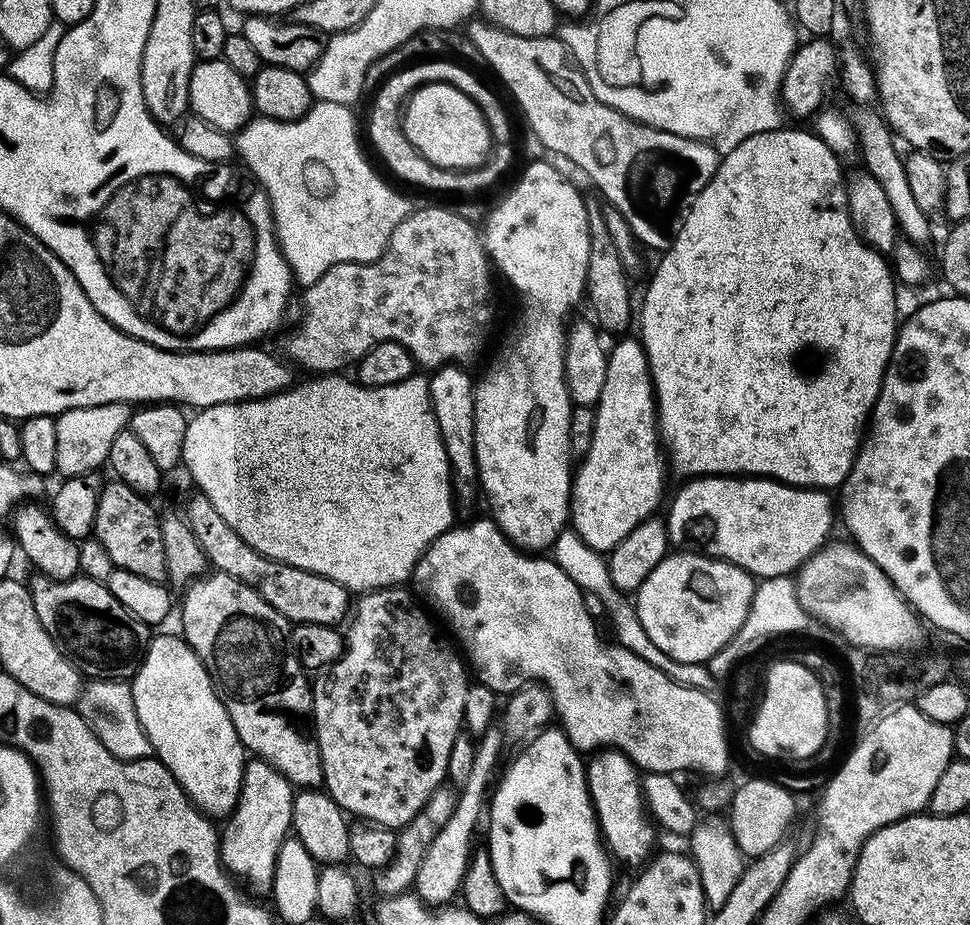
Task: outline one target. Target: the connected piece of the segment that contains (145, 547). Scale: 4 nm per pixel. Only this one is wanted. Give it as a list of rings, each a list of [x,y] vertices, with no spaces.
[[[115,478],[109,479],[100,489],[94,538],[106,546],[115,567],[130,570],[130,574],[142,574],[142,578],[164,582],[168,580],[168,567],[160,529],[162,520],[148,504],[151,503],[130,486]]]

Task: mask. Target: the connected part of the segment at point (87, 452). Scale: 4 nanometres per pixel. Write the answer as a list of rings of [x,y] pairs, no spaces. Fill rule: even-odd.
[[[103,404],[66,410],[55,417],[55,434],[58,438],[58,462],[56,472],[67,478],[94,472],[105,463],[110,454],[110,445],[114,438],[129,427],[133,409],[126,404]]]

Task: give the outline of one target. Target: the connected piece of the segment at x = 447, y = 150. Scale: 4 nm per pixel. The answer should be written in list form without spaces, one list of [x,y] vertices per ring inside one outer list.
[[[437,82],[416,89],[402,109],[402,123],[406,139],[439,168],[479,168],[494,148],[494,137],[486,113],[467,92],[458,90],[452,84]]]

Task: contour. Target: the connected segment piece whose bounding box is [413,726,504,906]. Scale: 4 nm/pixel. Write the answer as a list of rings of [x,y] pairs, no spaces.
[[[496,726],[488,728],[477,739],[473,769],[470,770],[466,782],[460,786],[454,812],[447,819],[442,830],[435,835],[434,842],[428,844],[427,852],[415,876],[413,884],[415,895],[426,904],[447,905],[457,897],[460,891],[462,878],[465,876],[472,853],[472,836],[479,818],[481,821],[486,797],[494,778],[492,772],[496,768],[502,746],[504,747],[503,731]]]

